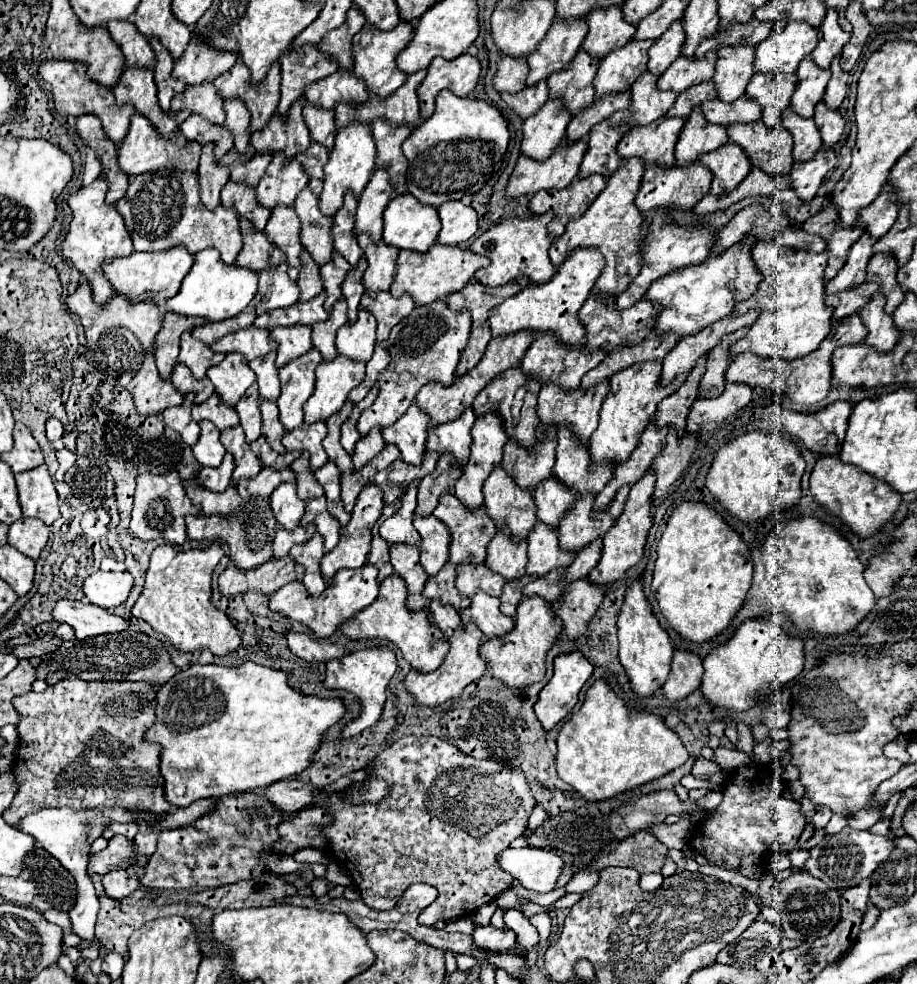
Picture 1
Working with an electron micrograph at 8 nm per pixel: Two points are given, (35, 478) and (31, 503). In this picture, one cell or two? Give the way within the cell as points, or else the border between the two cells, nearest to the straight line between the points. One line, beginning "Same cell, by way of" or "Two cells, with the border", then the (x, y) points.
Same cell, by way of (37, 492)

